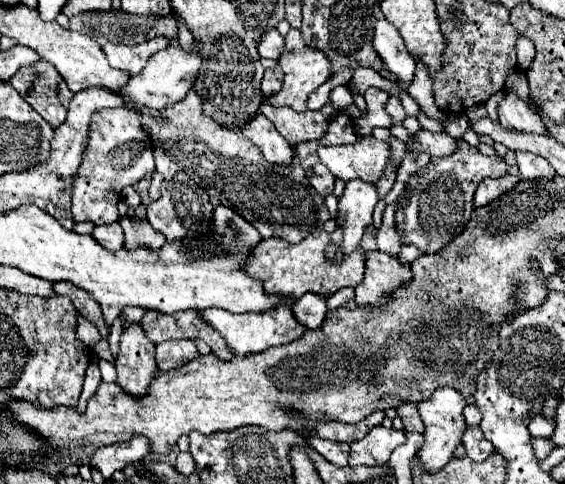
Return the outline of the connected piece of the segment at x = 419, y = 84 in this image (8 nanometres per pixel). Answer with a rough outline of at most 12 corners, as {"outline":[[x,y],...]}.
{"outline":[[416,60],[409,94],[429,118],[441,120],[431,94],[431,76]]}

